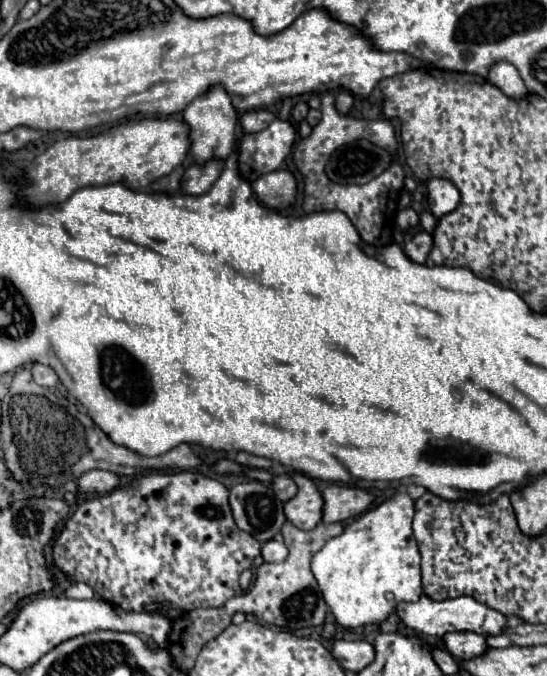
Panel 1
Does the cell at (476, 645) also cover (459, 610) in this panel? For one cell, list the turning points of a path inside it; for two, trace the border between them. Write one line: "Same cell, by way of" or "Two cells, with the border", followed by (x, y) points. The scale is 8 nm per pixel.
Two cells, with the border (443, 638), (446, 634), (458, 634), (458, 632), (465, 631), (481, 634), (487, 637)

